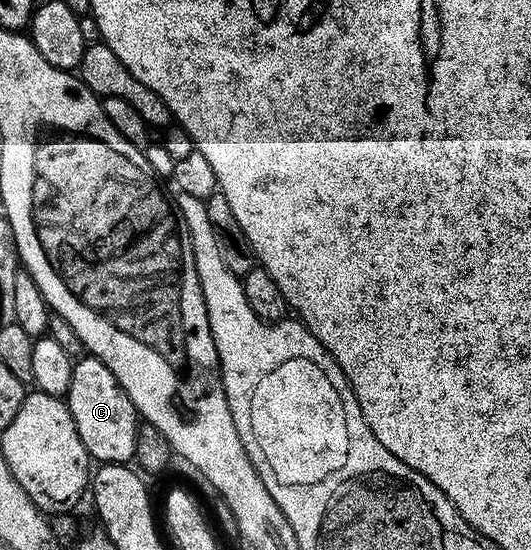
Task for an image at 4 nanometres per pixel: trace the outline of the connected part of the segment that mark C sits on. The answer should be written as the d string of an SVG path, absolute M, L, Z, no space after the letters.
M82 355L73 362L71 385L64 400L76 423L76 435L84 443L86 452L95 462L107 465L125 465L133 462L136 451L136 435L140 424L138 408L128 399L120 387L116 375L102 365L99 357Z

